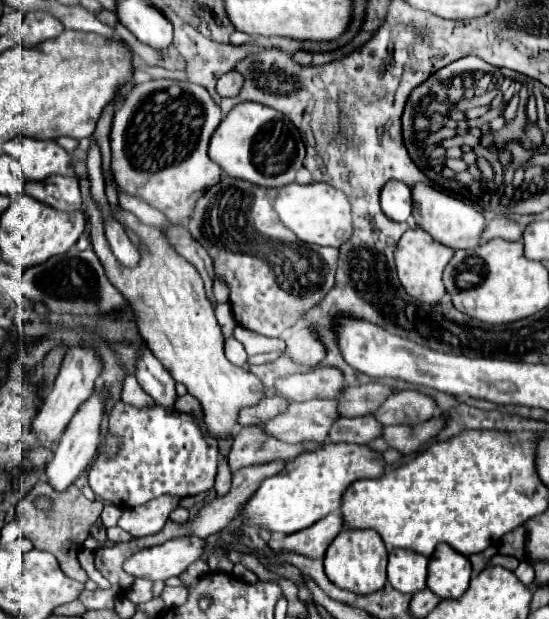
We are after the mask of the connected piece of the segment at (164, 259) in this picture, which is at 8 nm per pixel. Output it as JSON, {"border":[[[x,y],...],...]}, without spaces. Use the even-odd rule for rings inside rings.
{"border":[[[94,197],[84,201],[84,211],[90,221],[92,249],[104,265],[112,285],[132,305],[140,335],[148,341],[148,347],[164,363],[164,367],[168,367],[170,375],[174,375],[174,381],[184,383],[188,393],[202,403],[204,423],[210,435],[216,439],[226,437],[236,425],[238,409],[258,403],[264,385],[252,373],[226,359],[224,337],[218,329],[214,307],[204,293],[202,277],[182,255],[178,255],[178,251],[174,251],[160,227],[142,223],[134,213],[124,211],[122,207],[110,207],[112,217],[140,239],[140,263],[136,267],[122,267],[106,241],[106,217]]]}

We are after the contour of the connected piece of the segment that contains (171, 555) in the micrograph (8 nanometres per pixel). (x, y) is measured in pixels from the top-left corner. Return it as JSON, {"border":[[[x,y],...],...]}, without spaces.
{"border":[[[172,539],[164,545],[148,547],[124,561],[124,571],[136,579],[166,581],[178,577],[194,563],[204,549],[202,539]]]}

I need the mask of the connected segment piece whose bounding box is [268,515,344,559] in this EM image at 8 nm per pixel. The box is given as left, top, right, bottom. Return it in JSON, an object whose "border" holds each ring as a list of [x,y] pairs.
{"border":[[[328,515],[304,531],[296,531],[282,539],[268,541],[268,547],[276,555],[296,553],[296,555],[302,555],[308,559],[322,559],[328,545],[336,539],[336,535],[342,531],[342,527],[344,525],[342,525],[340,515]]]}

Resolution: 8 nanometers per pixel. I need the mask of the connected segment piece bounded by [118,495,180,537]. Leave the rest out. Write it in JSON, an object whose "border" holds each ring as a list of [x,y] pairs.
{"border":[[[162,495],[160,499],[154,499],[146,505],[140,505],[134,509],[124,509],[122,517],[118,519],[118,527],[128,531],[132,537],[154,535],[164,527],[172,509],[178,507],[178,501],[180,499]]]}

